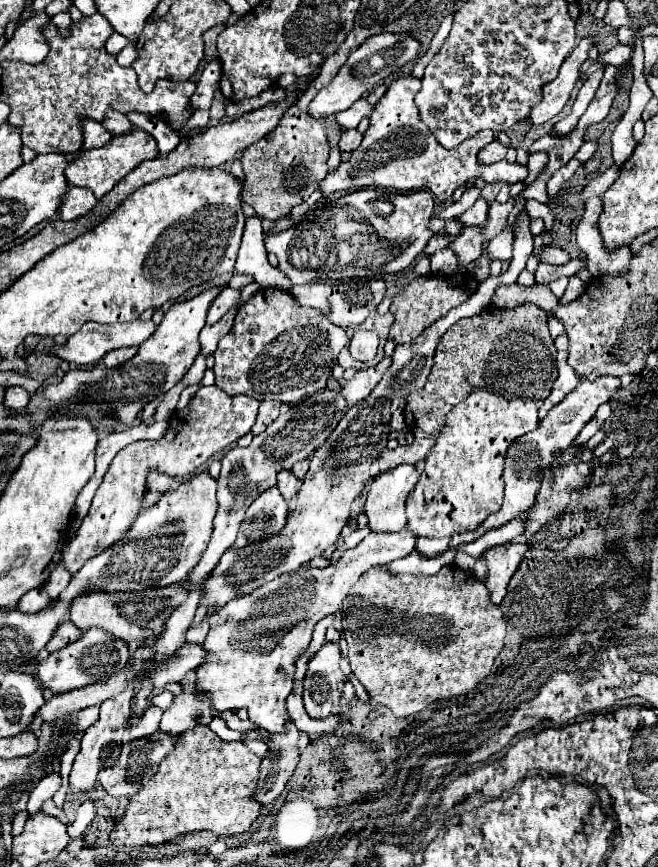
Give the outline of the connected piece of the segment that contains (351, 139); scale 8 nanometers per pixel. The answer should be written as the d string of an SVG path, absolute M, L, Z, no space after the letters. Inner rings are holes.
M351 128L351 130L345 130L343 134L341 134L341 140L339 140L339 150L341 152L353 152L353 150L357 150L357 146L361 144L361 134L355 130L355 128Z

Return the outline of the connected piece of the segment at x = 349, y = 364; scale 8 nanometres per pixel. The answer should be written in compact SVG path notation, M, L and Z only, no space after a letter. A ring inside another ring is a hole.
M343 348L341 350L341 354L339 354L339 364L343 366L343 368L357 368L357 370L361 370L361 368L367 368L369 364L363 364L363 362L357 362L357 360L353 360L351 356L349 356L349 350L347 348Z

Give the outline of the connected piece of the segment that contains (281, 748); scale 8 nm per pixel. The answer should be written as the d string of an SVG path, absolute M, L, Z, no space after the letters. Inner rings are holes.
M289 722L285 734L271 734L271 740L267 742L271 746L271 760L267 758L261 764L259 788L255 790L257 802L271 804L285 790L299 762L297 740L299 740L299 730L293 726L293 722Z

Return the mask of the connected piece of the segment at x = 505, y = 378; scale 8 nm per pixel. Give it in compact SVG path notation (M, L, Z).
M521 304L515 308L507 308L507 310L489 306L481 314L473 316L469 320L457 322L453 328L449 328L445 332L443 340L437 346L435 364L431 368L427 384L407 398L405 424L409 428L409 432L413 434L413 442L409 446L395 448L395 450L385 448L375 462L377 474L389 472L397 464L415 464L417 460L423 460L429 454L429 450L433 448L433 444L441 432L441 424L445 424L447 412L453 406L457 406L461 400L465 400L471 394L471 390L477 386L487 388L489 392L501 394L505 398L525 398L525 400L539 400L539 402L545 400L551 394L551 386L557 378L555 358L557 358L557 350L553 346L553 338L551 338L549 330L547 330L547 312L535 304Z

